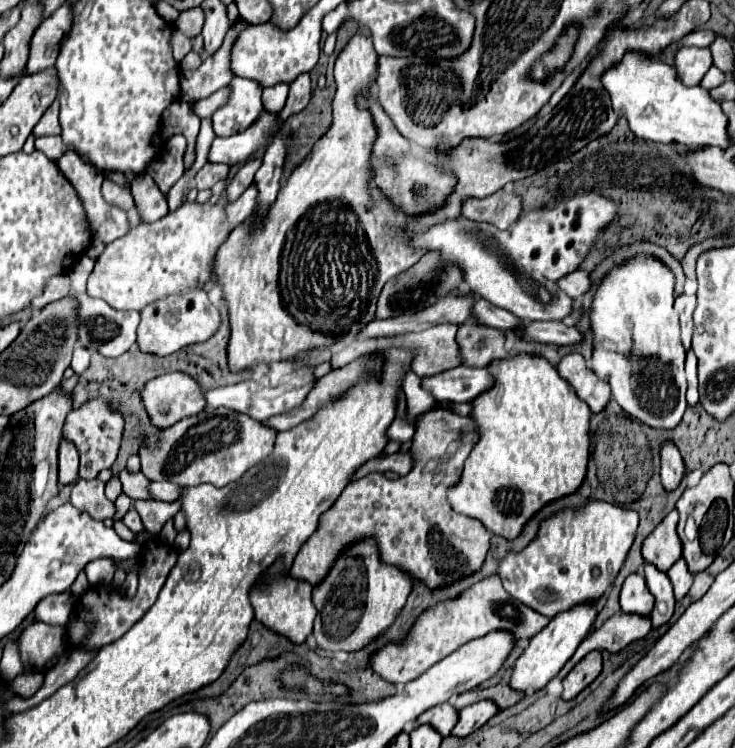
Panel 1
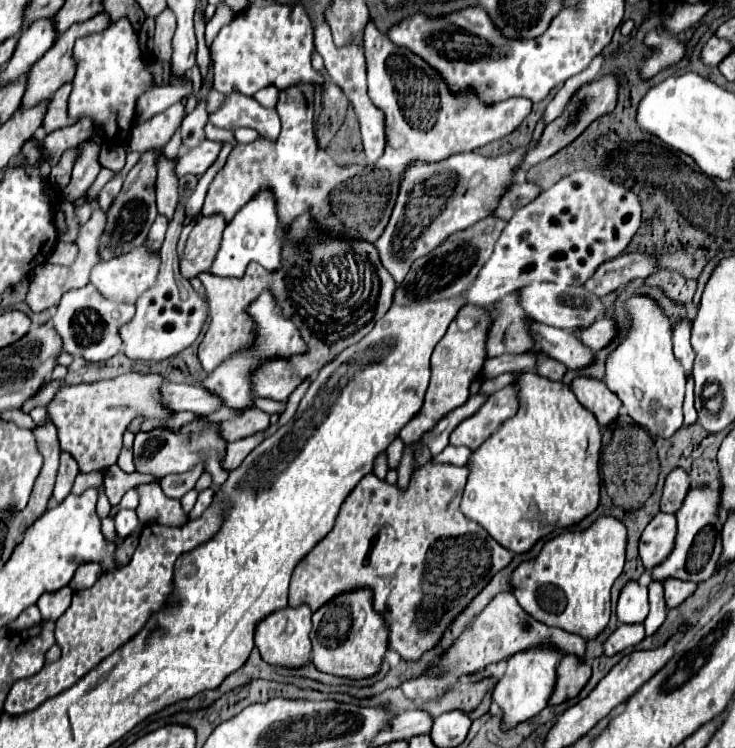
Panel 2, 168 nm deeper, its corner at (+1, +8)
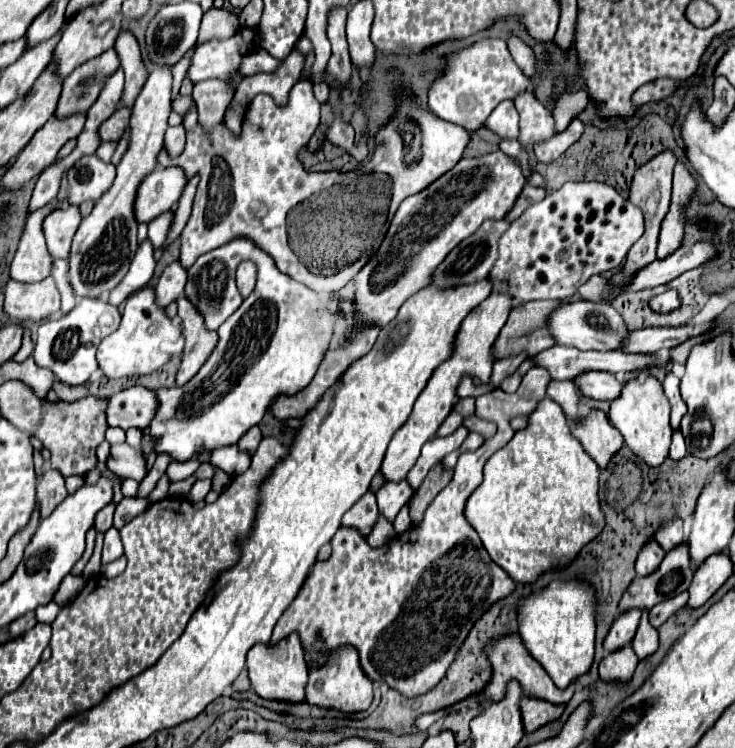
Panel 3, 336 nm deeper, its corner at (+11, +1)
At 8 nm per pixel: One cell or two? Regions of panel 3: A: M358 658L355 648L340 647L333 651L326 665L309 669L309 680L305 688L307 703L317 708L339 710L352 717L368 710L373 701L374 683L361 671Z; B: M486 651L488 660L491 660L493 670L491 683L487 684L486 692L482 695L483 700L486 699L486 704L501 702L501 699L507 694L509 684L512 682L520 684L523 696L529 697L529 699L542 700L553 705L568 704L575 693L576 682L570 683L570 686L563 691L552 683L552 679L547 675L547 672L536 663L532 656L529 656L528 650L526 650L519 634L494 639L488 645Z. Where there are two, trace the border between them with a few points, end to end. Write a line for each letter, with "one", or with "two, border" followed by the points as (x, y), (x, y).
A: one
B: one

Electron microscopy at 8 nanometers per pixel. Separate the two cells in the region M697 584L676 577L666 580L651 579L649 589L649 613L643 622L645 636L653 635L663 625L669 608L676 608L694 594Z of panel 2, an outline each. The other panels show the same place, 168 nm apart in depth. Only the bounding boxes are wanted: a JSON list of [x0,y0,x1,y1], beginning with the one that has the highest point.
[[663,577,697,608],[643,579,669,636]]

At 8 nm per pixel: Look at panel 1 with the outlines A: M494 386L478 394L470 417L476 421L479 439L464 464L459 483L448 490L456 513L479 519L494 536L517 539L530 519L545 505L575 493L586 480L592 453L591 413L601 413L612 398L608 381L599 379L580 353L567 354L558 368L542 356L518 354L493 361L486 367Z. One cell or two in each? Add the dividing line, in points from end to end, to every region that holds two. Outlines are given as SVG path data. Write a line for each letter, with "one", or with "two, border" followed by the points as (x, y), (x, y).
A: two, border (558, 368), (558, 374), (587, 405), (591, 412)

